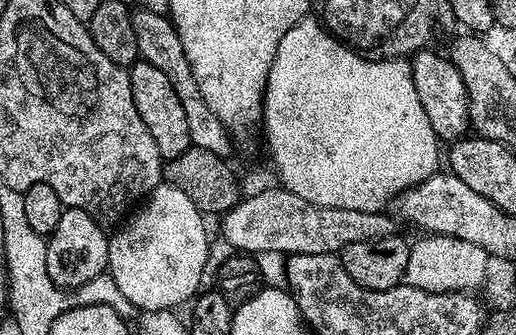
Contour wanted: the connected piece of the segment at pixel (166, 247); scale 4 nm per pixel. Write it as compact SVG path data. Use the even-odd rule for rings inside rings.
M167 185L155 187L135 214L127 220L129 223L117 235L113 234L109 238L106 271L117 281L118 289L137 309L166 310L179 308L179 303L187 304L204 283L203 270L206 269L210 244L210 236L208 237L208 231L204 228L205 216L194 205L194 201L190 201L190 197L182 193L182 189Z

